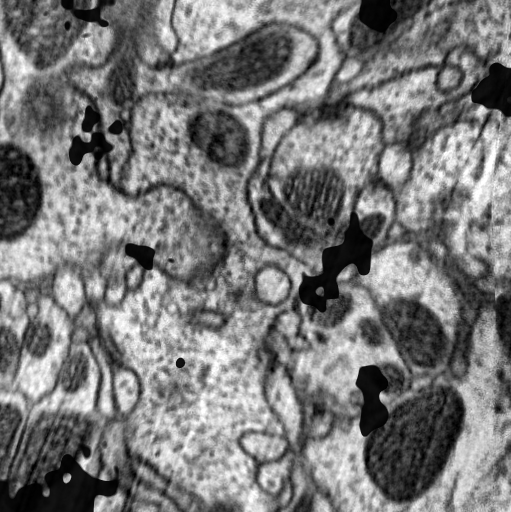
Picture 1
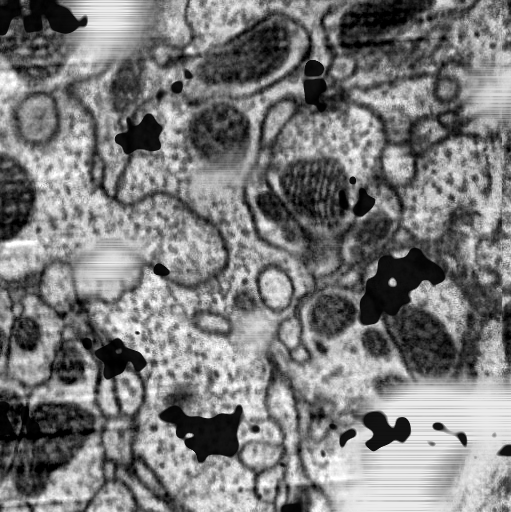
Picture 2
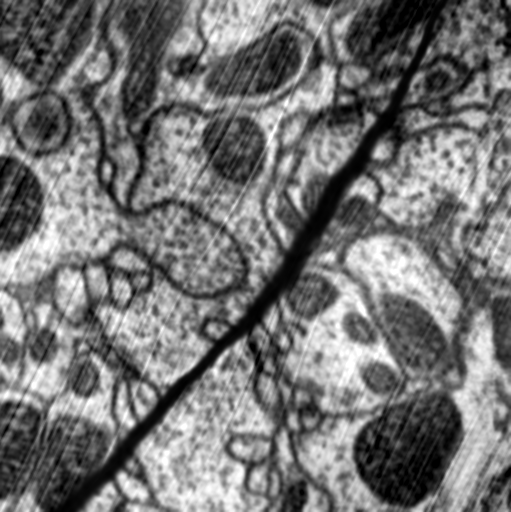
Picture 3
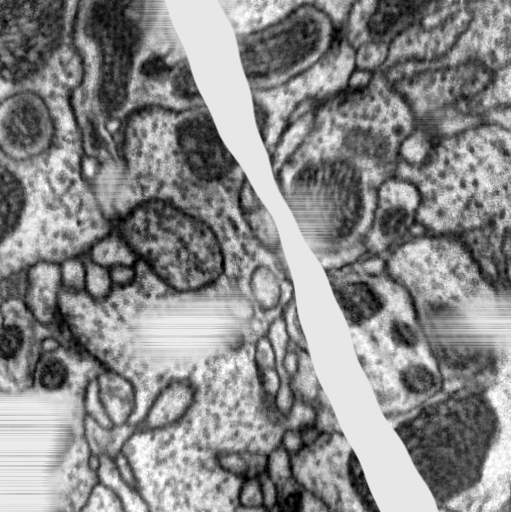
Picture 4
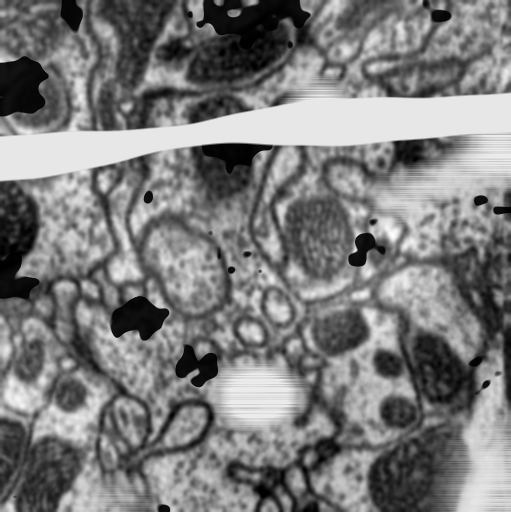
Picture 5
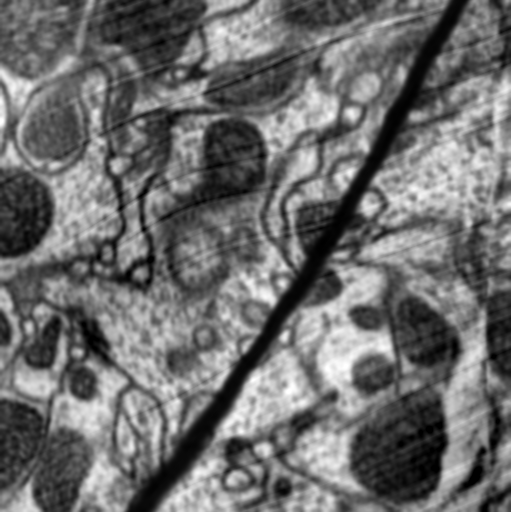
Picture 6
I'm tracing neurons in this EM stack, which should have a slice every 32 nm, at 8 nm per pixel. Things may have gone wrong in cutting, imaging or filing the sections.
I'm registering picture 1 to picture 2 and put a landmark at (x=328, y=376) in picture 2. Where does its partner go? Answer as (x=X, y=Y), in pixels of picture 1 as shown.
(x=330, y=366)

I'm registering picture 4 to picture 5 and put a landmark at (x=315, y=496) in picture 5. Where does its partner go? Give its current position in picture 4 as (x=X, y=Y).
(x=299, y=484)

